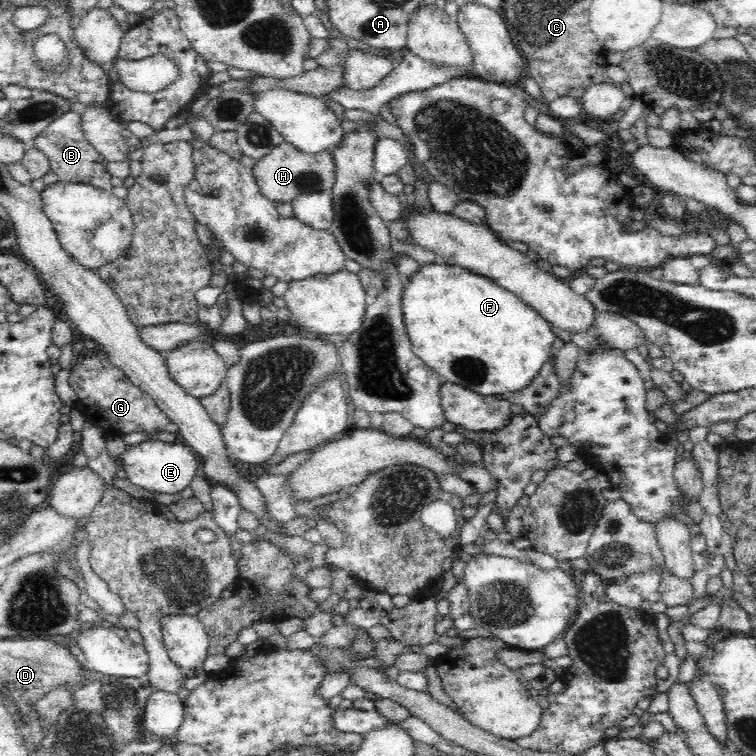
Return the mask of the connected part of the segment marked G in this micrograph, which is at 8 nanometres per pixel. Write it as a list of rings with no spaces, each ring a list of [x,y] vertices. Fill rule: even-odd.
[[[99,352],[92,357],[73,355],[70,367],[69,383],[77,394],[77,406],[85,419],[94,422],[105,434],[124,436],[133,432],[146,432],[148,435],[166,432],[178,437],[176,424],[164,415],[152,397],[138,388],[120,369],[114,368],[105,355]]]

